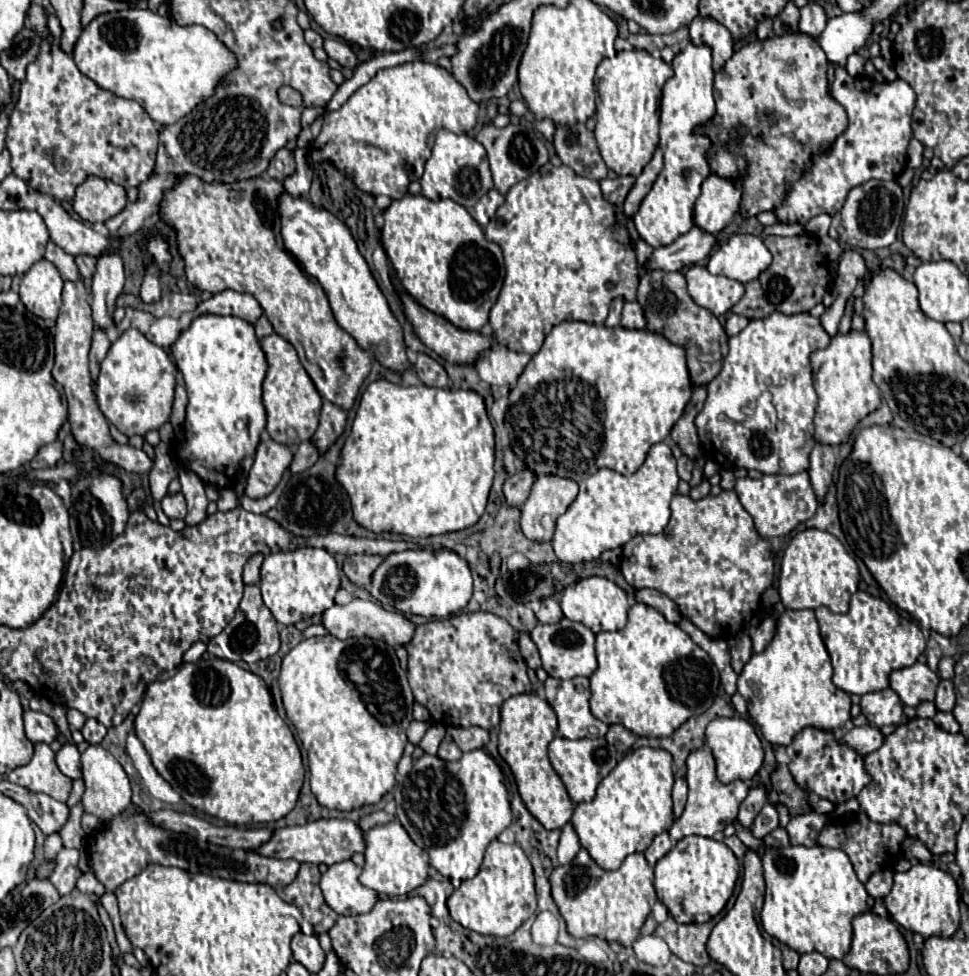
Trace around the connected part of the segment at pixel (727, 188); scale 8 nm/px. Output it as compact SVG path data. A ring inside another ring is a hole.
M708 176L702 194L694 204L694 224L708 234L718 234L738 212L740 184L718 176Z

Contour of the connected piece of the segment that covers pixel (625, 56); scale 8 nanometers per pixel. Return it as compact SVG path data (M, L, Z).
M646 50L618 52L614 58L604 58L598 64L594 78L598 88L594 134L606 166L616 174L640 176L644 166L652 160L658 146L660 92L672 74L670 64L666 64L662 58L650 56Z

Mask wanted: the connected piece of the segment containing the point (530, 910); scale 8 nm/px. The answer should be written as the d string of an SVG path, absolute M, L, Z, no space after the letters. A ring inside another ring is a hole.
M492 840L486 848L484 864L472 880L464 880L448 898L450 916L466 930L486 936L510 936L536 912L534 872L528 856L518 844Z

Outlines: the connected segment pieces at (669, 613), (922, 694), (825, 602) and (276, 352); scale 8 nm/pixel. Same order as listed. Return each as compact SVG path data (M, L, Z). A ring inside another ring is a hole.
M644 588L644 590L636 590L634 598L636 598L638 602L644 602L644 604L656 608L658 612L662 612L664 618L666 618L668 622L672 622L672 624L680 624L680 620L682 620L680 608L678 608L668 596L664 596L662 592L656 592L656 590Z
M912 664L890 674L890 688L906 706L918 706L924 700L934 700L940 678L926 664Z
M802 530L798 532L782 556L780 570L780 598L786 608L802 610L802 608L818 608L826 606L836 614L848 612L850 596L858 590L860 572L854 558L846 552L842 542L824 530Z
M270 334L270 336L262 338L260 344L268 358L268 374L264 380L264 396L262 396L264 406L266 406L266 416L268 416L266 430L272 436L272 440L288 444L288 446L306 442L316 432L322 398L318 394L318 390L314 388L314 382L306 374L304 366L300 364L300 358L298 358L294 346L288 340L280 338L278 334ZM288 428L292 428L296 432L294 438L288 436Z

